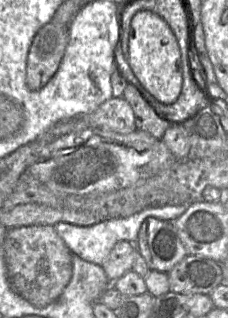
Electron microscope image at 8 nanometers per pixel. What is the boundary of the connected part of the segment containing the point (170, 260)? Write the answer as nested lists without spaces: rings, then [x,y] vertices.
[[[148,217],[142,223],[135,248],[150,270],[168,273],[187,256],[173,221]]]

